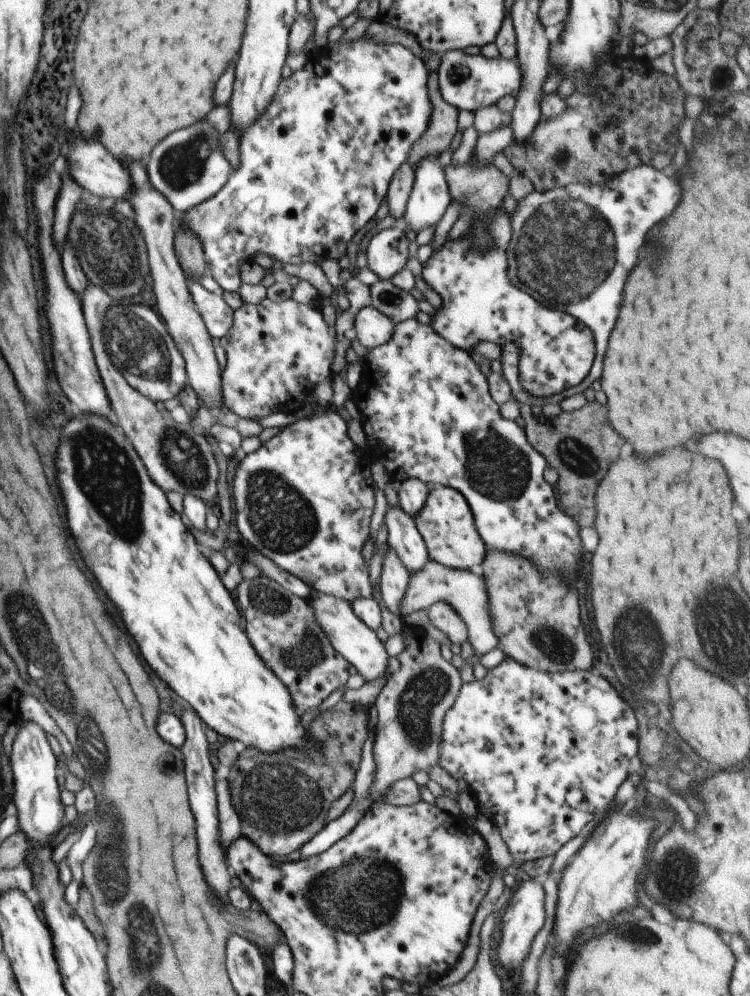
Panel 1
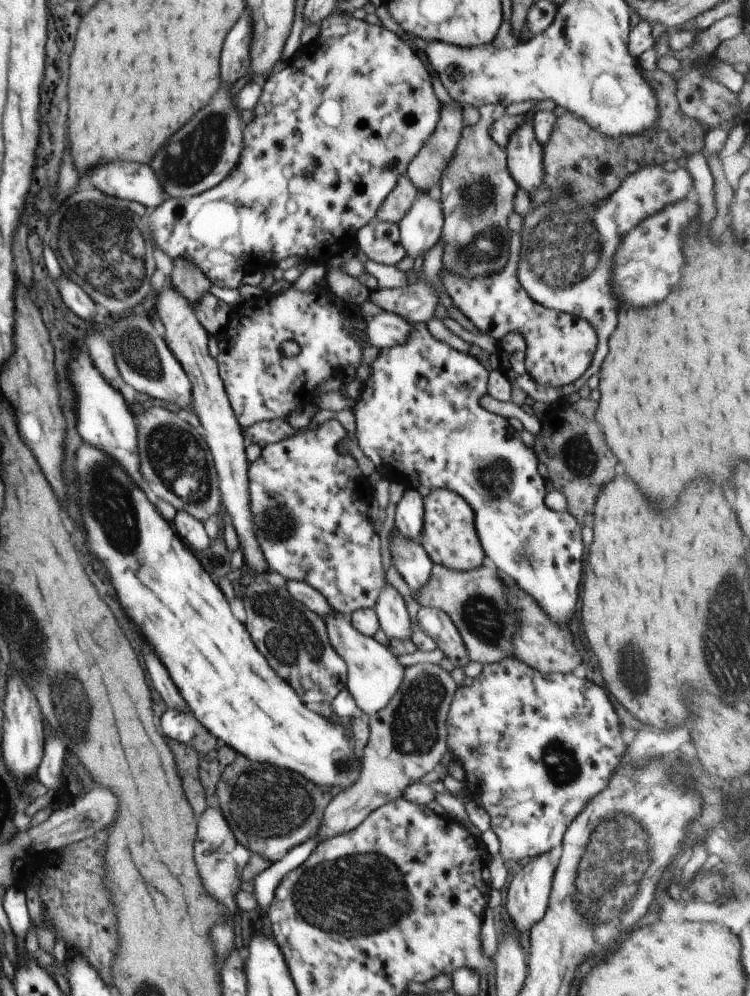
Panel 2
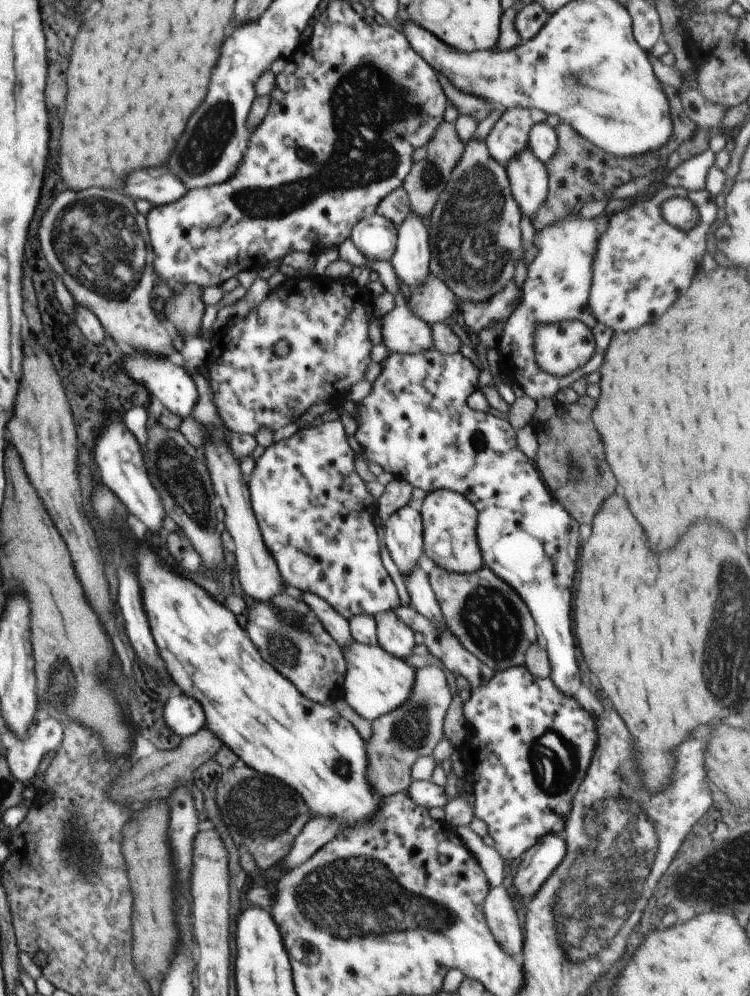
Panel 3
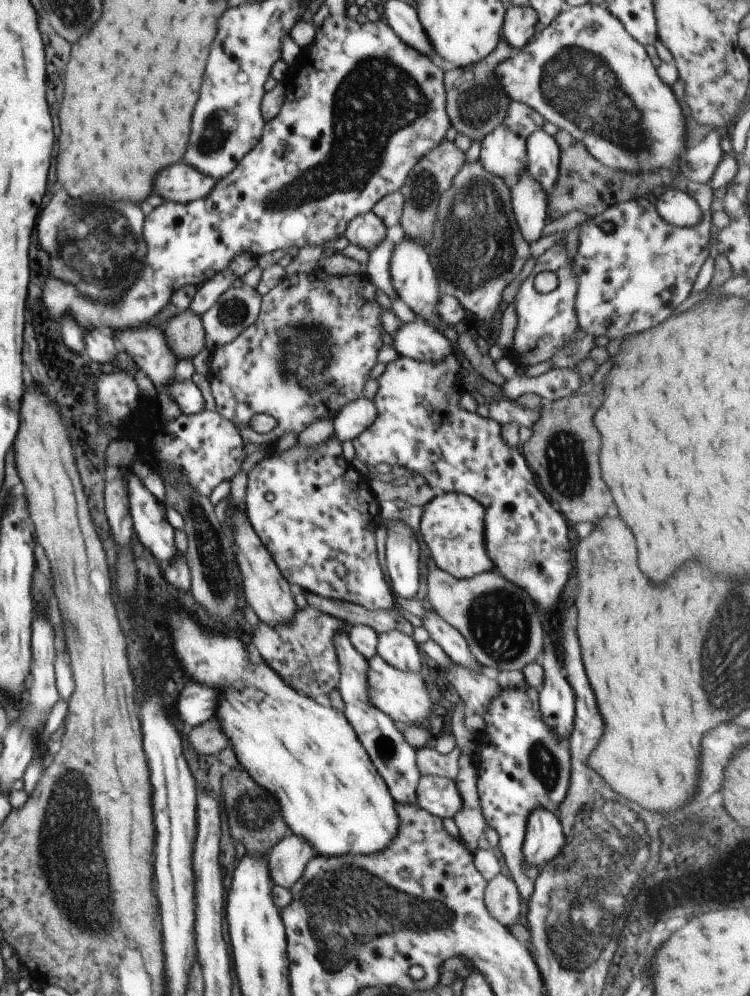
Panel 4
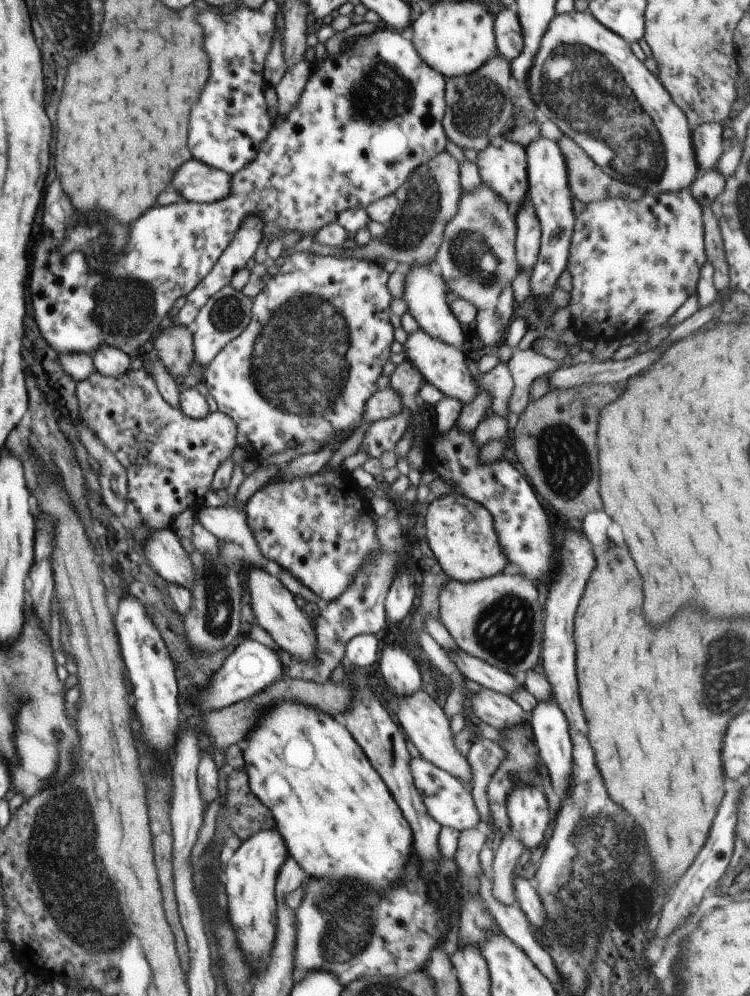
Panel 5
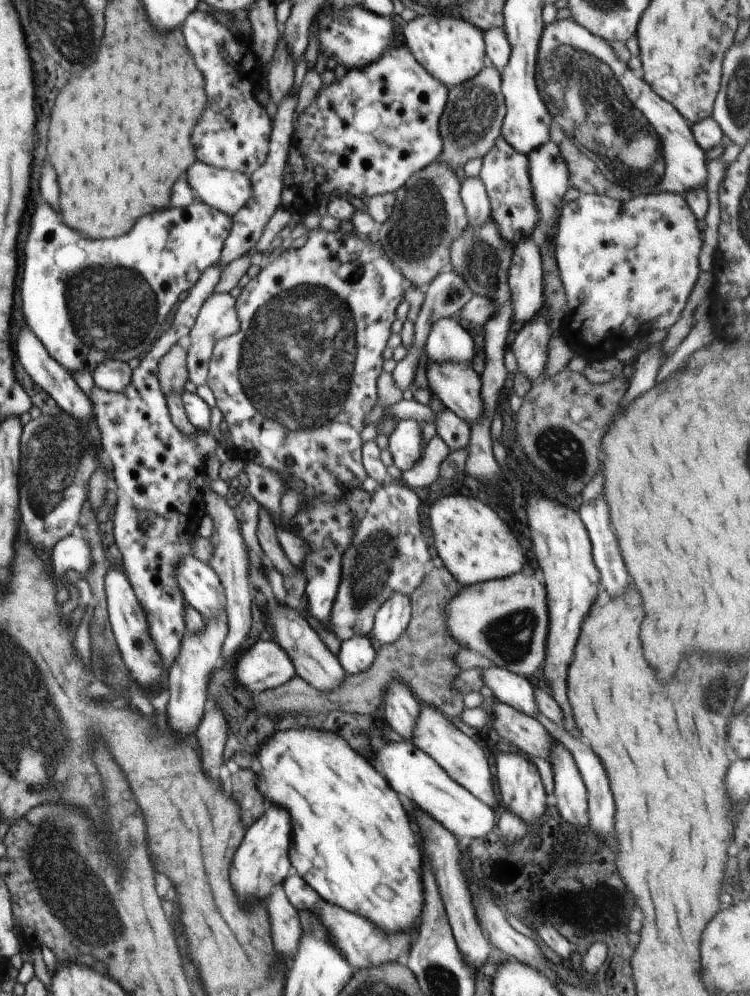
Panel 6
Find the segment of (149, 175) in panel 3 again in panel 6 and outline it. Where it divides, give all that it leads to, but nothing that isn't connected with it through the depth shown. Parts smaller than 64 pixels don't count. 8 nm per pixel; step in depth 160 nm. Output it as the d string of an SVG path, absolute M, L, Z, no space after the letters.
M194 162L186 174L196 199L231 217L251 199L251 180L244 173Z

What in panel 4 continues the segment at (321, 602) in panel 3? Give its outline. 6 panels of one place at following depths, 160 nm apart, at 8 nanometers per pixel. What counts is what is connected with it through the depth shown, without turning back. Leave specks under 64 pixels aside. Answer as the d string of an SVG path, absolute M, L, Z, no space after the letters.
M340 631L334 638L335 651L339 660L340 680L338 690L345 702L343 713L354 727L370 760L386 782L396 803L416 803L416 789L421 774L416 760L416 751L406 742L397 725L387 714L379 711L369 699L367 683L367 659L350 642L348 632Z

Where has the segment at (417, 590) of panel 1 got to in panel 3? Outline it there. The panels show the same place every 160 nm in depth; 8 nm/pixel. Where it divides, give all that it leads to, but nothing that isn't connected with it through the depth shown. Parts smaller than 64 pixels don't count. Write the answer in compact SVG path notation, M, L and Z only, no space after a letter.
M436 565L428 574L428 578L441 608L445 624L466 650L477 656L495 672L525 664L526 651L531 647L531 644L537 641L537 632L532 613L528 612L527 604L524 604L522 597L515 589L486 566L476 572L464 574L448 572L444 567Z

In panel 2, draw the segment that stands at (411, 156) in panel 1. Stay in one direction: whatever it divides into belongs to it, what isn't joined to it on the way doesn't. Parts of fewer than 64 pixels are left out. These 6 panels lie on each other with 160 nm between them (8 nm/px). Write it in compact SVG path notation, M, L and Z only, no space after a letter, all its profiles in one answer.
M441 103L441 113L438 124L430 138L424 143L420 152L410 161L406 175L420 191L428 191L441 179L444 168L455 154L461 134L464 128L463 106L460 104Z

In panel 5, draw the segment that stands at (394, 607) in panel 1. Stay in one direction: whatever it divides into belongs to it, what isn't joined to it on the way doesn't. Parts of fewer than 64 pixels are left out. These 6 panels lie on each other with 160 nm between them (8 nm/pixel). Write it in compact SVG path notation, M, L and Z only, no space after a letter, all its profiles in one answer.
M394 642L380 654L380 674L393 697L413 695L422 686L419 663L410 652Z

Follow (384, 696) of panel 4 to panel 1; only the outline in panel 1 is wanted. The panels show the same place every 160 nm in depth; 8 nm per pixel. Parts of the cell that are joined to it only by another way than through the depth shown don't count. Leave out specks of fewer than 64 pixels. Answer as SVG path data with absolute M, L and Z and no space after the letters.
M309 591L305 594L307 603L311 606L318 624L327 634L331 645L340 653L350 665L354 666L359 674L370 682L387 673L388 653L384 643L378 639L376 631L372 630L354 614L351 603L347 600L333 597L329 594Z

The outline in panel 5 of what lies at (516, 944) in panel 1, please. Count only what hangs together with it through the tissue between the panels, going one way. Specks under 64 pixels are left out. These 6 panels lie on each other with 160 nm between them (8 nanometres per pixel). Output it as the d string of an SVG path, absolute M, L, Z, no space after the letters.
M538 786L518 787L507 796L507 813L515 837L525 849L538 848L550 824L548 801Z

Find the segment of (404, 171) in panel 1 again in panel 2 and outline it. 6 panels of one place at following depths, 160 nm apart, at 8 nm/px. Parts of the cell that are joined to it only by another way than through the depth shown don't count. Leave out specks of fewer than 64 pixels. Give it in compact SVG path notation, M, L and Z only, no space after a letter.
M402 175L398 179L394 190L388 194L386 200L380 205L376 218L389 223L399 223L412 206L418 193L417 186L407 175Z

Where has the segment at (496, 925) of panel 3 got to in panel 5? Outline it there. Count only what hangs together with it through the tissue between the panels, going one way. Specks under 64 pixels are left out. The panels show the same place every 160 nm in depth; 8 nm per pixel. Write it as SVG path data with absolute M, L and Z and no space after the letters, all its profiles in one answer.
M513 832L499 836L499 847L492 864L492 894L503 905L510 906L517 902L515 897L515 866L525 846L515 837Z

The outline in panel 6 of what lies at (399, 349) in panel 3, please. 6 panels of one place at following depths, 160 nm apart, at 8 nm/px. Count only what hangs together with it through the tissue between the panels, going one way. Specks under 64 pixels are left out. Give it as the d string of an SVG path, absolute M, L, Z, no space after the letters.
M428 361L425 368L428 388L436 394L446 409L452 410L470 426L483 415L484 405L481 399L481 377L472 368L472 362Z

